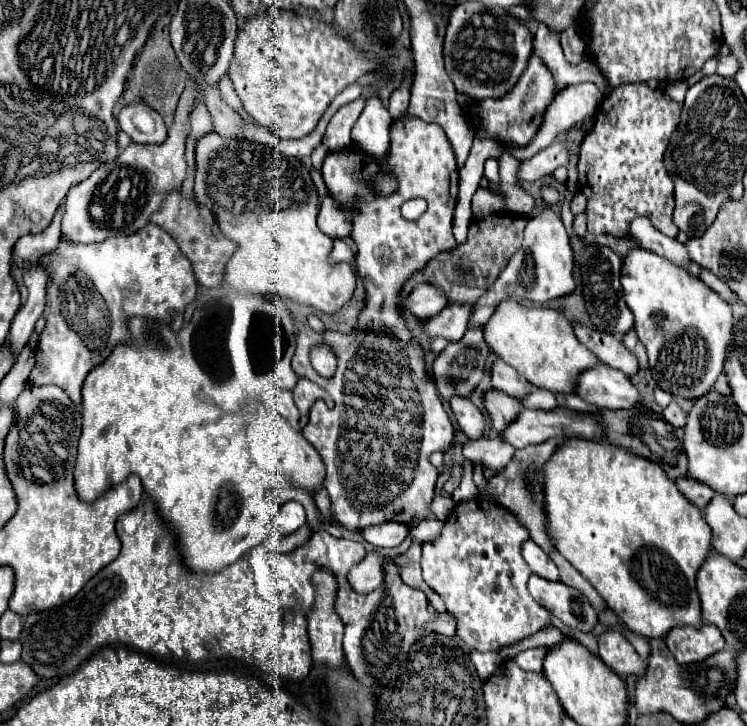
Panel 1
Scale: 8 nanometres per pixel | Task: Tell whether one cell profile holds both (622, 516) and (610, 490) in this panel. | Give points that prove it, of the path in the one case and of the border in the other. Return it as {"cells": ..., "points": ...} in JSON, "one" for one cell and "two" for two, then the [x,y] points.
{"cells":"one","points":[[613,503]]}

